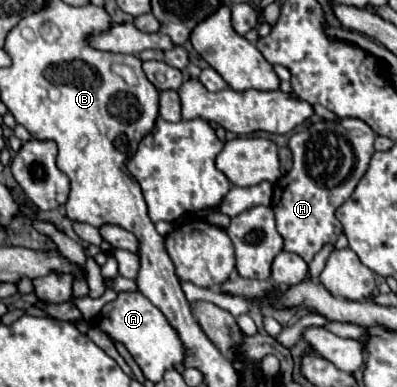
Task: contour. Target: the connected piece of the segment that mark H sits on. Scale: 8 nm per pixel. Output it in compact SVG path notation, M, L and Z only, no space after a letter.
M359 119L317 121L289 139L293 153L293 167L287 173L287 185L281 189L279 203L273 203L277 231L285 239L285 251L297 253L311 263L315 253L325 243L335 243L343 233L341 223L335 219L335 209L345 203L355 191L357 183L369 167L375 133Z

